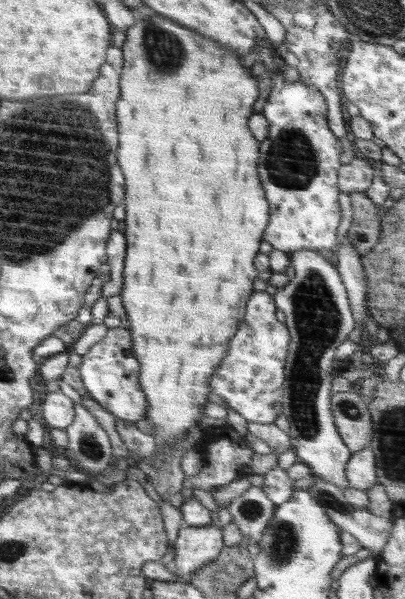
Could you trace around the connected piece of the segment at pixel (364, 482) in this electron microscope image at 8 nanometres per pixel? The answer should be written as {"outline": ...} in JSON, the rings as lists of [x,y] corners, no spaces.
{"outline":[[[368,446],[353,453],[345,466],[345,474],[348,476],[349,486],[358,490],[370,489],[377,483],[375,471],[375,454]]]}

